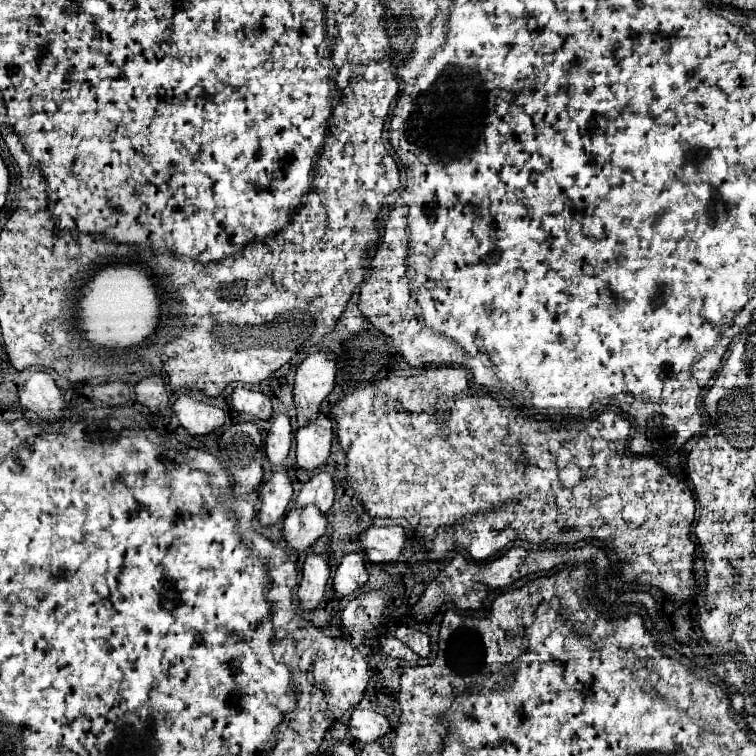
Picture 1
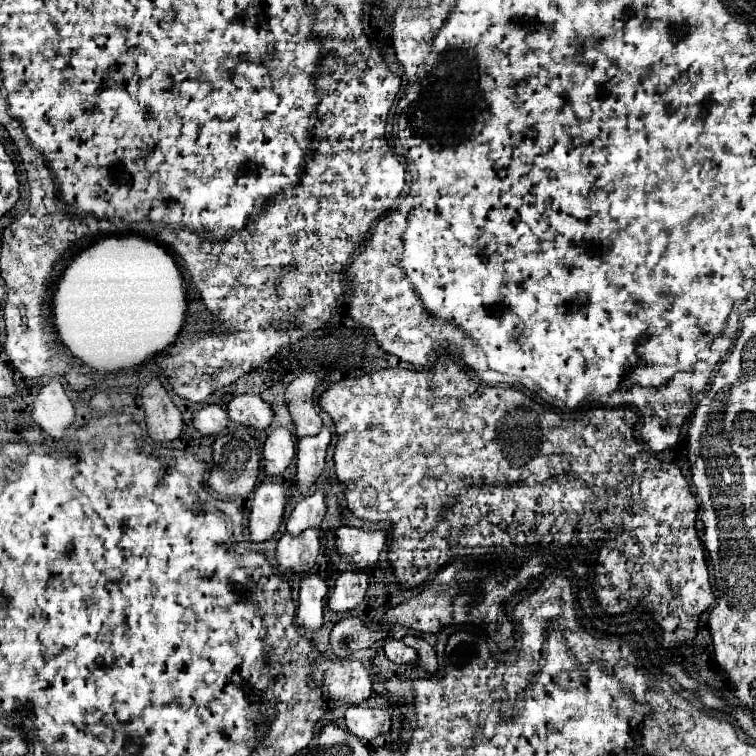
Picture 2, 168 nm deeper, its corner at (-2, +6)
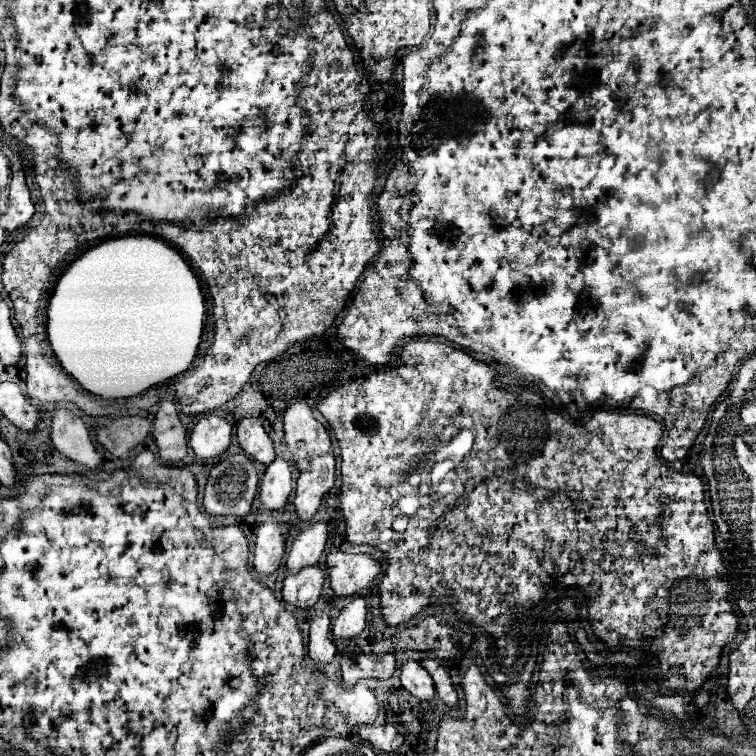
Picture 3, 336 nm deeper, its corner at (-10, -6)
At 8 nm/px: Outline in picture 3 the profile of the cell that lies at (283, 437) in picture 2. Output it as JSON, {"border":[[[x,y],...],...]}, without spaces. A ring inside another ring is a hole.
{"border":[[[276,458],[262,476],[258,498],[266,510],[274,512],[286,506],[290,492],[292,492],[292,466],[286,460]]]}

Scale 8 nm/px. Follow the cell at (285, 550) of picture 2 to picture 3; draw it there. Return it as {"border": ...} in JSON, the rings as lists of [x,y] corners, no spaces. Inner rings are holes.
{"border":[[[318,566],[304,568],[298,574],[288,574],[284,580],[282,596],[288,604],[306,610],[316,604],[322,592],[322,582],[324,582],[324,570]]]}

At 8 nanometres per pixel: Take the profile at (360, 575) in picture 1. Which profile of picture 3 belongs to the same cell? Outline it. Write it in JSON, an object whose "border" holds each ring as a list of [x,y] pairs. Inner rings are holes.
{"border":[[[358,596],[340,612],[340,616],[334,622],[332,634],[334,638],[348,640],[348,638],[356,638],[364,630],[364,626],[366,626],[366,604],[364,598]]]}

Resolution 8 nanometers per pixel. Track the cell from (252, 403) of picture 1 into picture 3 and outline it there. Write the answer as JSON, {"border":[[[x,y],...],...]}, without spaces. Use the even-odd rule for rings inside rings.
{"border":[[[244,418],[238,422],[236,428],[236,438],[240,448],[252,456],[254,462],[260,462],[264,466],[268,466],[276,454],[274,454],[274,446],[270,436],[264,432],[264,426],[260,420],[256,418]]]}

